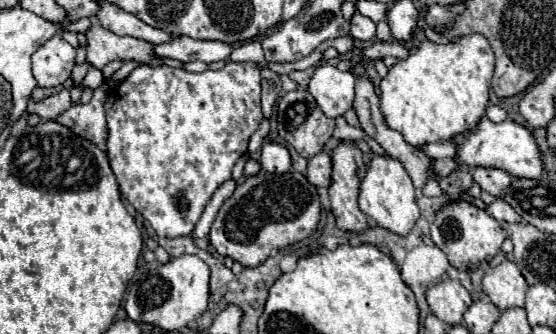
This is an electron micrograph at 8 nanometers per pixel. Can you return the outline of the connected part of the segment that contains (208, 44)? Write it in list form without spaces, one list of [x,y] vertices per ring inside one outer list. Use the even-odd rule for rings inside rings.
[[[188,36],[174,38],[164,44],[154,46],[156,56],[166,56],[166,58],[176,58],[180,62],[192,62],[192,60],[202,60],[206,64],[216,62],[216,60],[228,60],[232,46],[224,42],[214,42],[214,40],[194,40]]]

